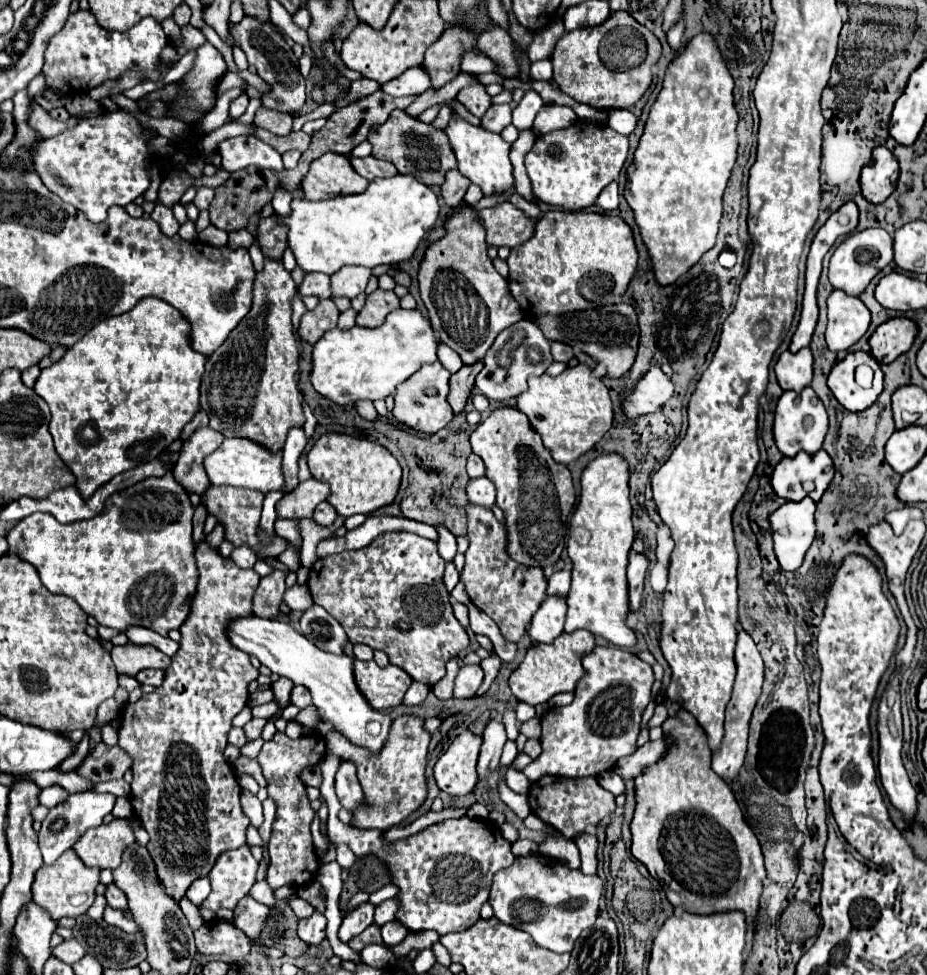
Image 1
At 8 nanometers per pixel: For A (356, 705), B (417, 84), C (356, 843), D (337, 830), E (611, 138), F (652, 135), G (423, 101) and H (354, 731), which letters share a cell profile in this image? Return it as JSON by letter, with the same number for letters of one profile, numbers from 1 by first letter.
{"A":1,"B":2,"C":3,"D":3,"E":4,"F":5,"G":6,"H":1}

